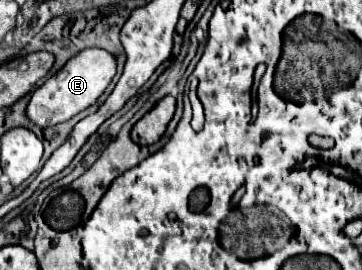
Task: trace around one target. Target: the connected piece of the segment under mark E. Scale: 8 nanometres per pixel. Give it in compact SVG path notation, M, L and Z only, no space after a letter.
M101 48L81 50L77 58L71 58L55 76L51 76L43 86L39 86L27 104L27 118L39 128L49 128L71 120L81 110L95 104L95 100L105 92L109 82L117 72L117 58Z

